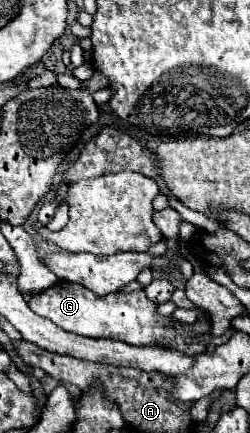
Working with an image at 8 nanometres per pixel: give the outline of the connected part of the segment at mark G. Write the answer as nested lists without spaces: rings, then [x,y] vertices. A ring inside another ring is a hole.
[[[57,281],[49,291],[41,291],[41,295],[33,295],[29,299],[29,307],[33,313],[51,319],[57,327],[85,335],[85,337],[107,337],[107,339],[119,339],[129,345],[155,345],[157,339],[171,341],[175,349],[187,353],[187,355],[199,355],[207,347],[203,341],[199,341],[199,335],[187,333],[187,331],[175,331],[173,323],[175,319],[171,315],[163,317],[157,315],[157,303],[149,301],[145,291],[133,291],[127,295],[121,293],[109,293],[109,295],[95,295],[87,287],[81,287],[77,283],[65,283]]]

